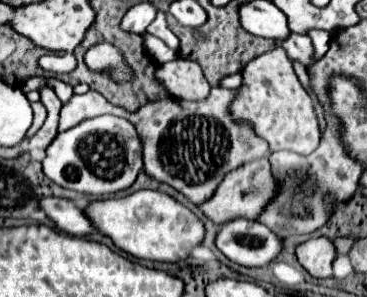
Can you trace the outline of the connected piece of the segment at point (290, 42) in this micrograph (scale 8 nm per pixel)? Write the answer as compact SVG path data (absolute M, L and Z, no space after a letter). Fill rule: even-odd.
M291 33L287 37L287 41L281 43L281 47L287 51L289 59L297 59L301 61L305 67L309 67L313 63L313 45L311 45L311 39L309 35L297 35L297 33Z

